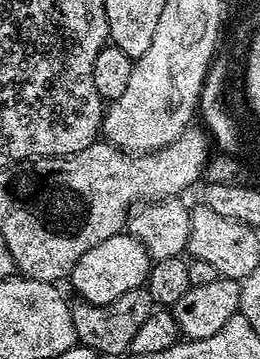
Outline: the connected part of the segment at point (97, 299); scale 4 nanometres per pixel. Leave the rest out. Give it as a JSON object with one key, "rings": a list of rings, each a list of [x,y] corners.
{"rings":[[[119,234],[100,242],[100,246],[92,246],[92,250],[88,250],[88,254],[84,254],[70,271],[68,284],[82,295],[79,297],[85,303],[116,302],[120,294],[128,294],[128,290],[136,290],[145,285],[151,263],[146,247],[137,238],[129,234]]]}

